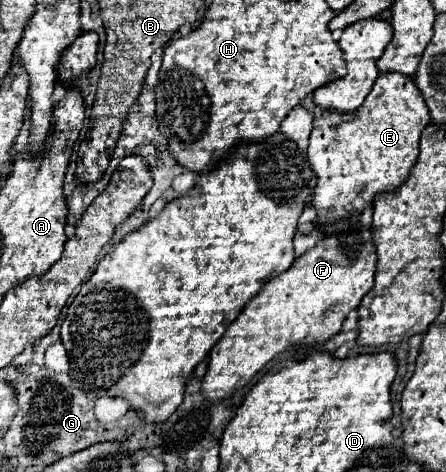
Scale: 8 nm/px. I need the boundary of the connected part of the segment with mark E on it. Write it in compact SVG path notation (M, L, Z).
M380 74L364 104L356 112L328 112L314 118L308 144L308 162L318 176L314 208L320 226L336 218L362 212L378 192L390 192L408 178L418 158L418 140L430 124L430 112L410 76Z

